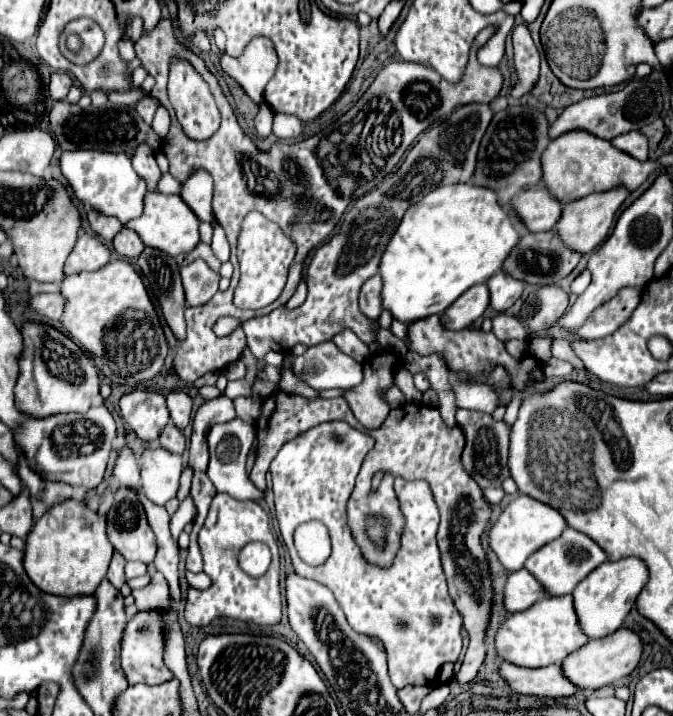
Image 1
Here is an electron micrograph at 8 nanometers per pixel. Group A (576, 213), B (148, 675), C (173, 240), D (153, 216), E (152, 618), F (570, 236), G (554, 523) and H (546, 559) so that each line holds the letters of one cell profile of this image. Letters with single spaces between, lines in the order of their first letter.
A F
B E
C D
G
H

